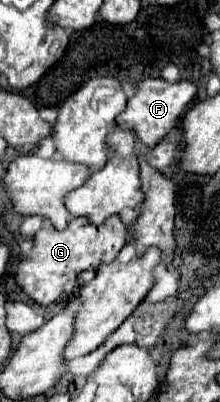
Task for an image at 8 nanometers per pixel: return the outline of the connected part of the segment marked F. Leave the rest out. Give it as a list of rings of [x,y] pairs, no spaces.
[[[147,78],[147,80],[141,80],[137,84],[137,92],[127,102],[127,110],[119,116],[119,126],[133,128],[137,132],[139,140],[145,146],[153,148],[173,128],[181,126],[183,114],[187,112],[189,104],[195,100],[195,96],[197,96],[197,86],[193,82],[189,82],[189,80],[181,80],[177,84],[169,84],[163,78]]]

